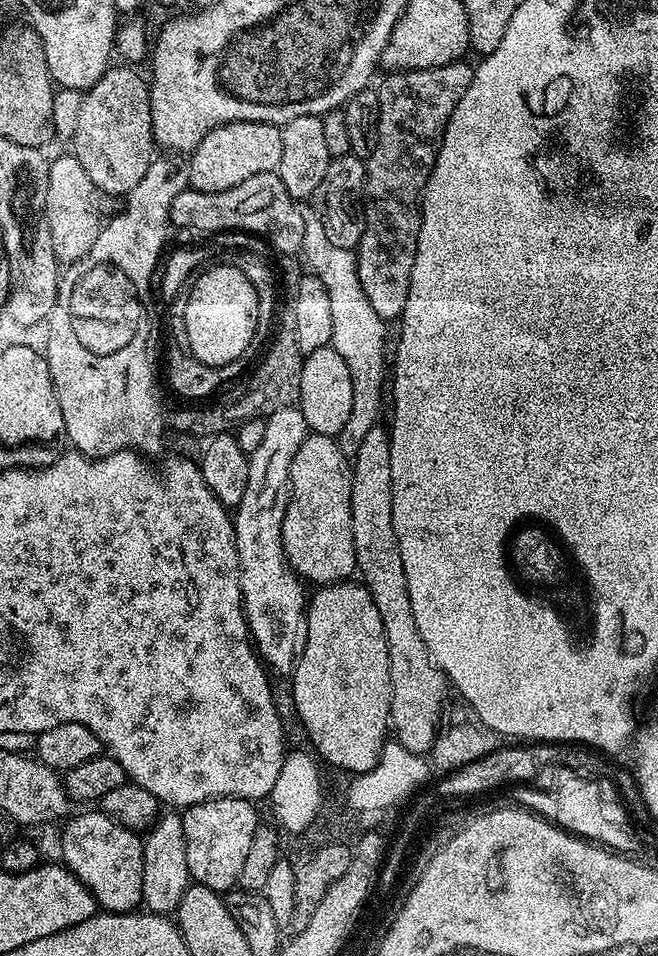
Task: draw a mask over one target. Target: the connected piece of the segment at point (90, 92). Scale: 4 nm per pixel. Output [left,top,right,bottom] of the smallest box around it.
[71,64,156,195]

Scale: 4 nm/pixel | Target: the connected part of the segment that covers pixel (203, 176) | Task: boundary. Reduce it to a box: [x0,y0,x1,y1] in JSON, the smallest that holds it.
[187,122,282,192]

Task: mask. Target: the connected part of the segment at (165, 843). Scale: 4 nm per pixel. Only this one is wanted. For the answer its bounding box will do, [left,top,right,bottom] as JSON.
[142,810,190,916]

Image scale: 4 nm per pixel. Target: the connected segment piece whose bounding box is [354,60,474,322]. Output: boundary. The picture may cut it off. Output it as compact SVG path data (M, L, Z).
M456 60L453 64L422 70L392 70L388 77L378 85L380 93L380 117L378 118L378 146L374 146L374 154L366 162L364 174L364 233L354 251L358 278L370 306L374 306L374 314L378 314L385 322L399 321L404 315L404 307L408 301L408 291L414 270L414 258L418 250L418 234L420 233L420 202L424 187L434 170L434 162L438 158L440 143L444 137L446 126L450 122L450 114L462 102L462 94L470 90L470 82L474 75L473 65L464 60Z

